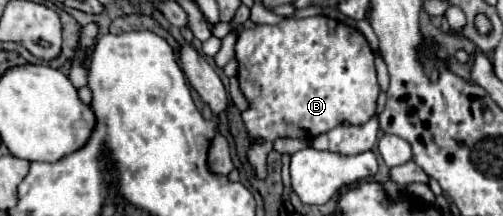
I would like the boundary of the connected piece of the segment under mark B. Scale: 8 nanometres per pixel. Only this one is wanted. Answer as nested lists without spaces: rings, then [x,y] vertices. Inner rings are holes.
[[[334,17],[284,19],[278,25],[256,25],[236,39],[238,81],[250,103],[242,113],[250,137],[248,161],[258,179],[266,179],[266,157],[276,139],[318,137],[344,121],[362,125],[376,111],[380,93],[374,53],[366,37]]]

